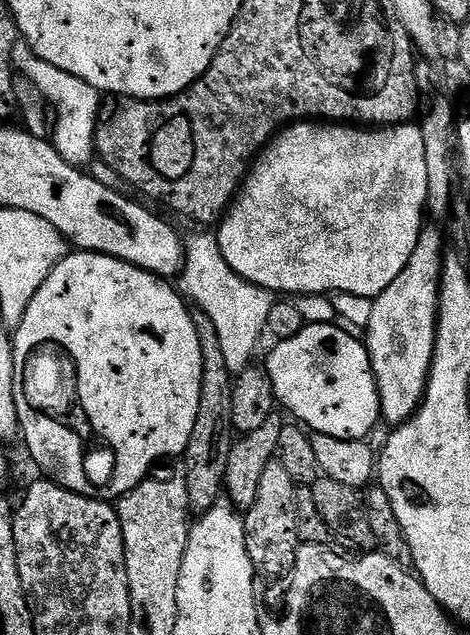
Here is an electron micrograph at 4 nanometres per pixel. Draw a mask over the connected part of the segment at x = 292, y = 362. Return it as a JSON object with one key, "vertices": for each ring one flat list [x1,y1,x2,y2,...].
{"vertices":[[311,322,301,331,280,339,279,344,267,356,265,371,275,399,292,412,300,425,306,426,312,433,321,432,346,440,362,440,370,437,371,427,380,423,379,391,375,375,371,369,371,359,367,353,366,343,355,336,350,336,338,323]]}

